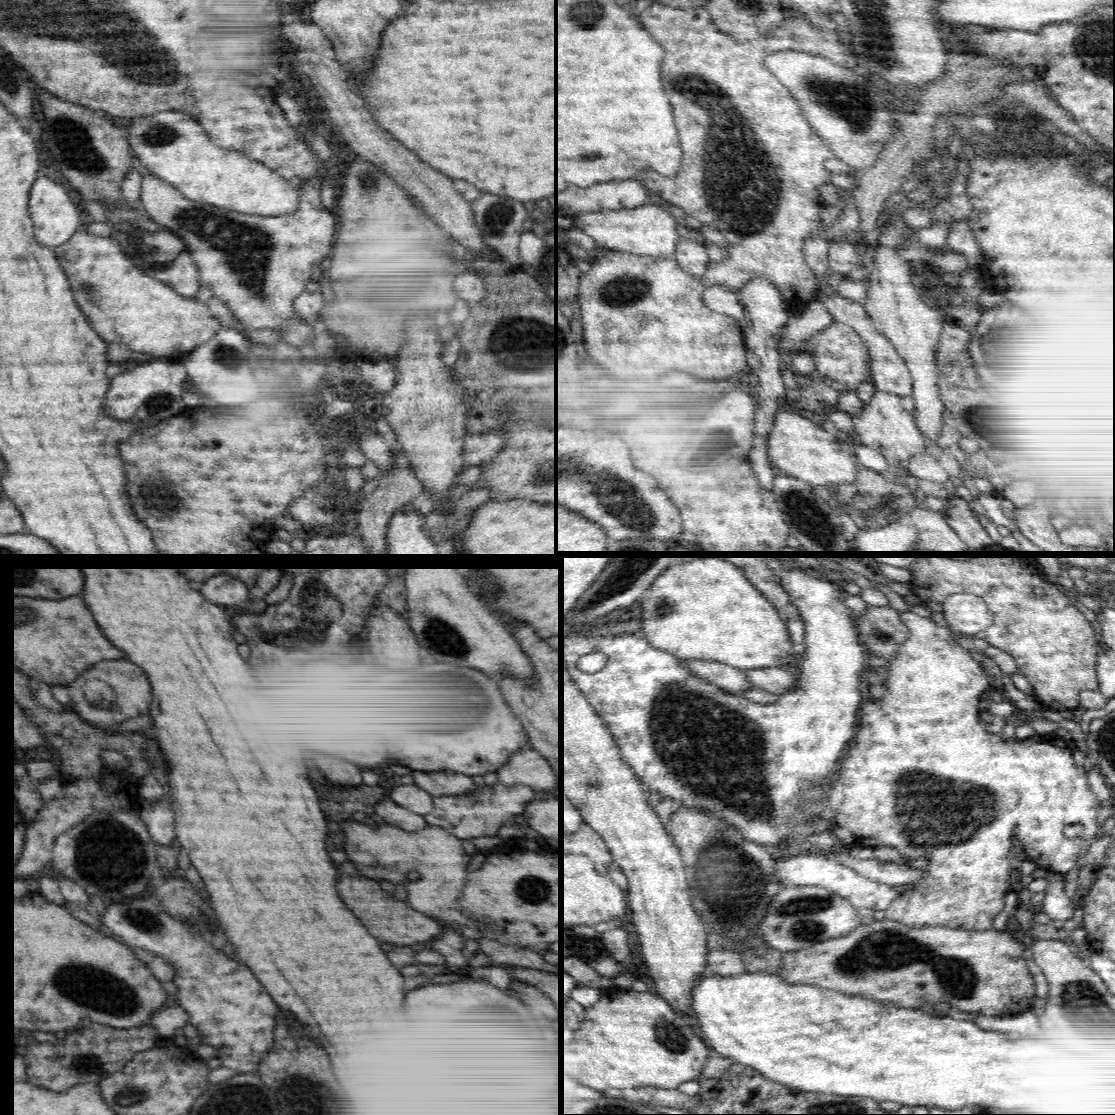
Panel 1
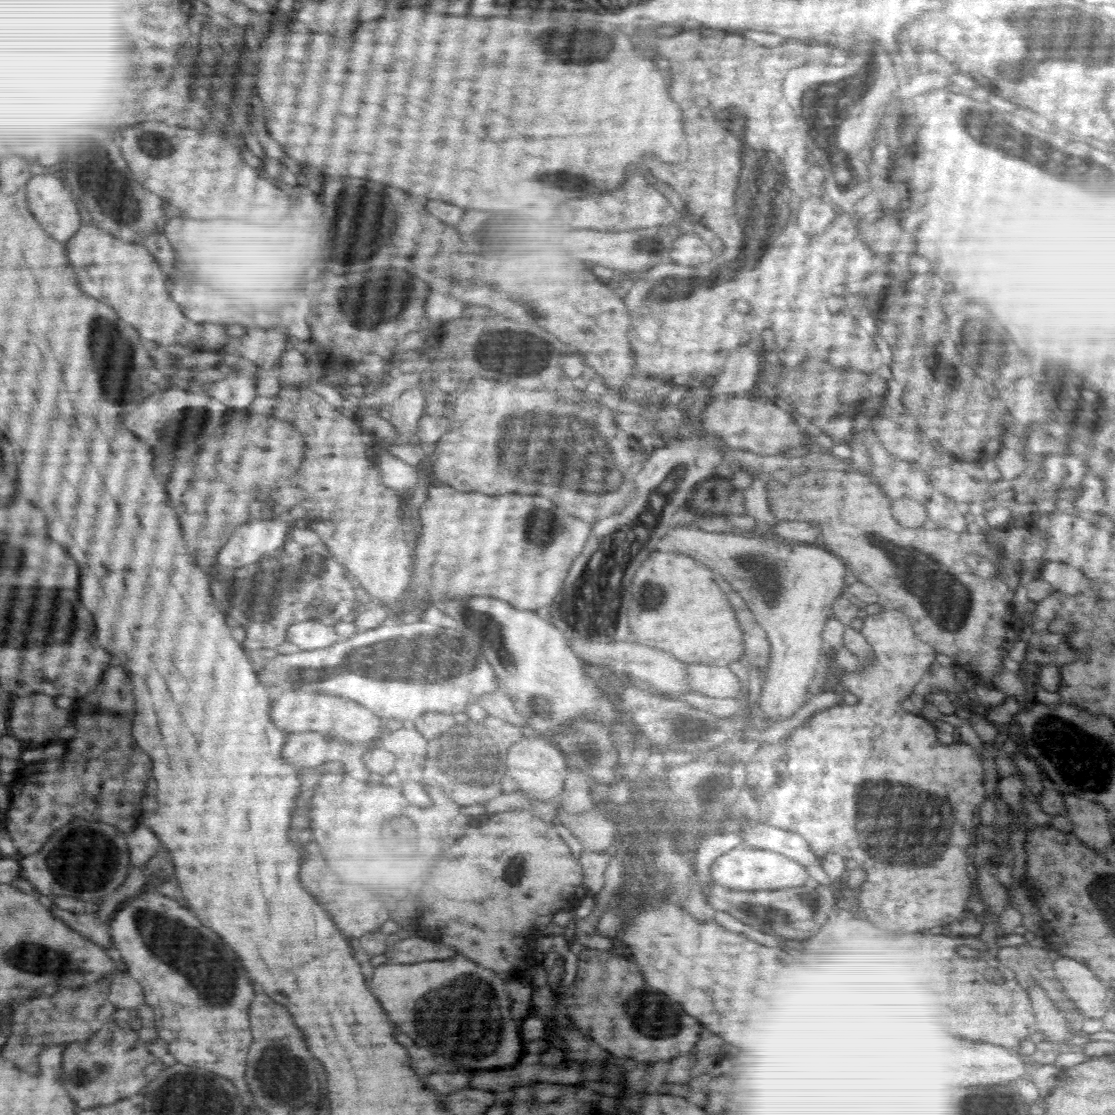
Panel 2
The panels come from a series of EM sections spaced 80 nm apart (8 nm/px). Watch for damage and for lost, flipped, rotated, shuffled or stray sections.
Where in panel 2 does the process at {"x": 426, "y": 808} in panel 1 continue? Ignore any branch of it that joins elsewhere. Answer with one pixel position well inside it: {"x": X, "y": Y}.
{"x": 410, "y": 747}

